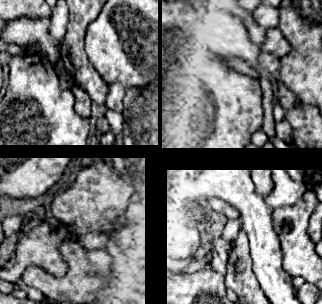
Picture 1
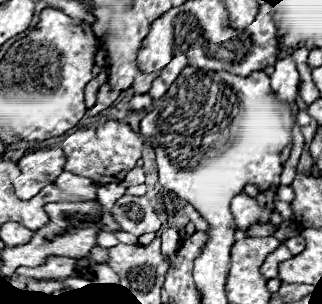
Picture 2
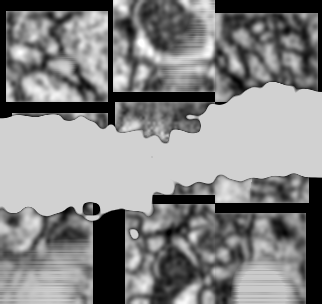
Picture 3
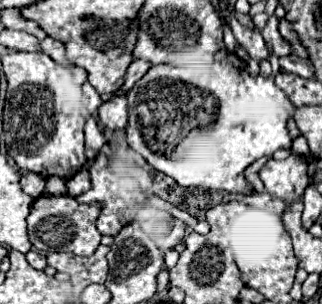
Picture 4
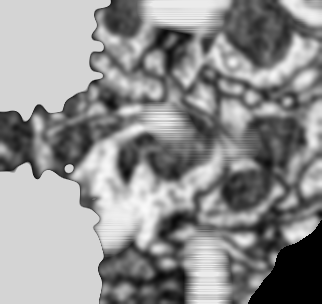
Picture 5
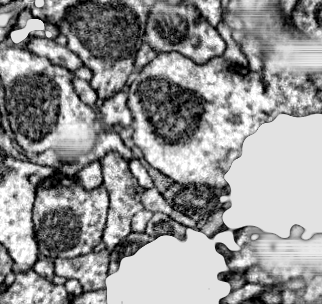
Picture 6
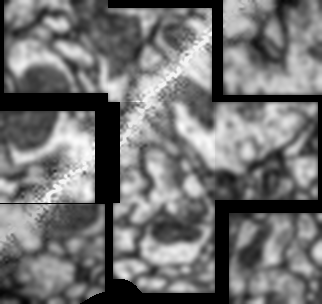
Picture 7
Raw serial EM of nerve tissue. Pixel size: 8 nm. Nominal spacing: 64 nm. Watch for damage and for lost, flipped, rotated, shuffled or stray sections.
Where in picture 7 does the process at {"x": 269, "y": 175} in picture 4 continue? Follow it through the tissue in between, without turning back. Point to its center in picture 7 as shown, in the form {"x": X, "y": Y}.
{"x": 307, "y": 169}

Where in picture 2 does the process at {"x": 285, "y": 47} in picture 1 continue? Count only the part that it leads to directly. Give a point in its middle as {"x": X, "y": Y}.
{"x": 319, "y": 111}

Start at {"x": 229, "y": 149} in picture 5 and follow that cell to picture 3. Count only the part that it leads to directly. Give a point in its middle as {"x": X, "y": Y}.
{"x": 143, "y": 70}

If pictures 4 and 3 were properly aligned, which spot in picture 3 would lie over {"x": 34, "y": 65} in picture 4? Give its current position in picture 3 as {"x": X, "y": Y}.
{"x": 50, "y": 83}

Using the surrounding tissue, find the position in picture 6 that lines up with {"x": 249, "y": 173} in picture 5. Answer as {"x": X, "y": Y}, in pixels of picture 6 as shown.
{"x": 153, "y": 35}

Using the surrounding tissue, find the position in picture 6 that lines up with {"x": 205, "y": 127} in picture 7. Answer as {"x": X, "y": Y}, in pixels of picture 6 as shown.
{"x": 167, "y": 132}

